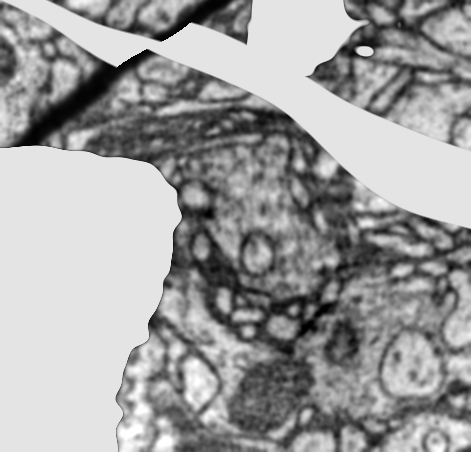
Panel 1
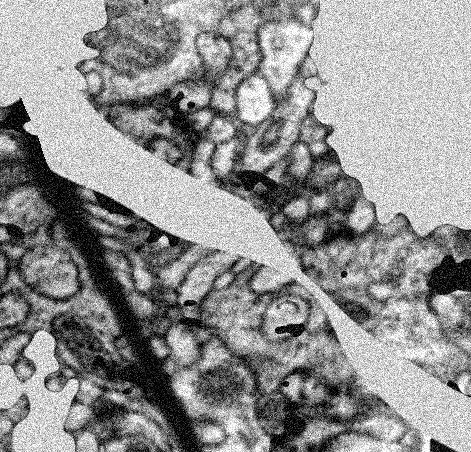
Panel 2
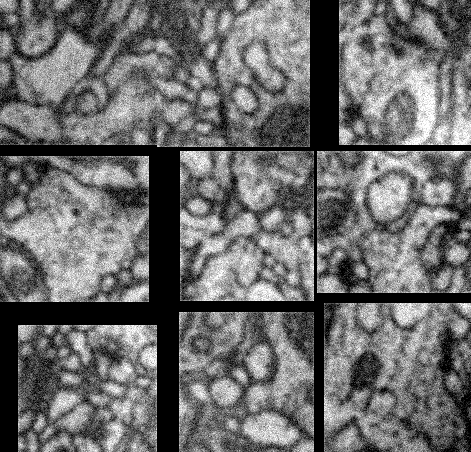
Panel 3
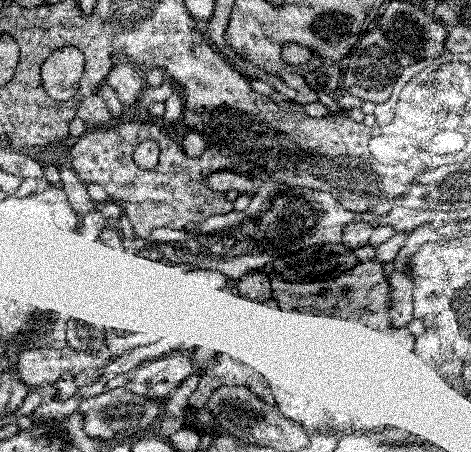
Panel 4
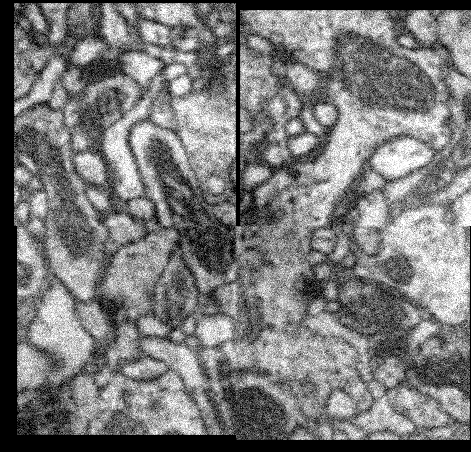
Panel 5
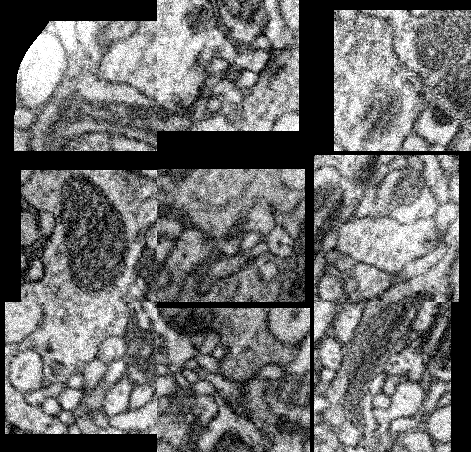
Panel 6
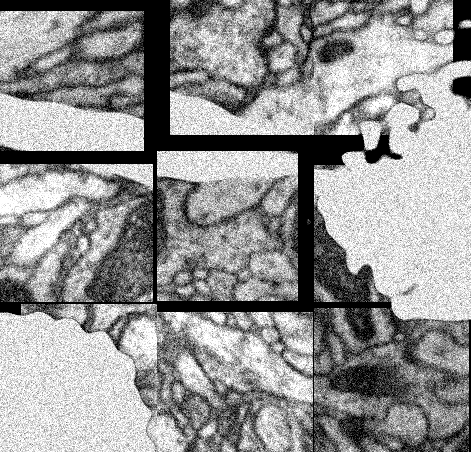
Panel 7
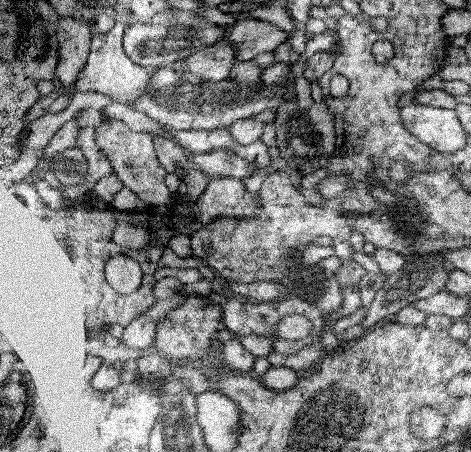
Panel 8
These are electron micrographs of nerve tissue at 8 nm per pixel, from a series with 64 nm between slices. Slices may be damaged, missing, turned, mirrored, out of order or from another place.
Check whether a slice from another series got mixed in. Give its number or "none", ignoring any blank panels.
7

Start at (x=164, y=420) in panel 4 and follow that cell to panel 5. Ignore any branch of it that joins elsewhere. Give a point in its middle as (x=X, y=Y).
(x=22, y=176)

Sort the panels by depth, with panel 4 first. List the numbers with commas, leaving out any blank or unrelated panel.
4, 1, 5, 6, 8, 3, 2

